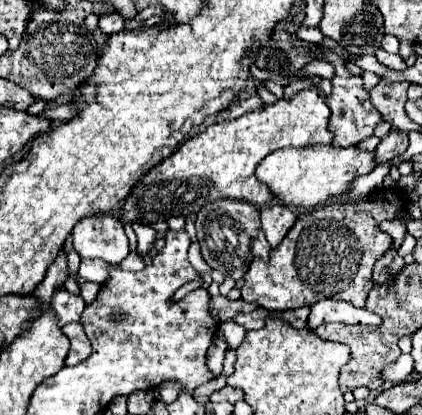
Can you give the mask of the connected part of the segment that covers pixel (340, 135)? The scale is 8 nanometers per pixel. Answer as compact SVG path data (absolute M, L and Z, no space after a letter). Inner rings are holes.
M320 51L320 61L330 61L334 65L334 77L332 77L332 93L326 97L326 103L332 111L330 115L330 133L334 135L332 145L334 147L354 147L360 141L374 135L374 129L382 123L382 115L374 109L368 91L362 87L362 77L348 71L346 61L340 59L340 55L332 51Z

